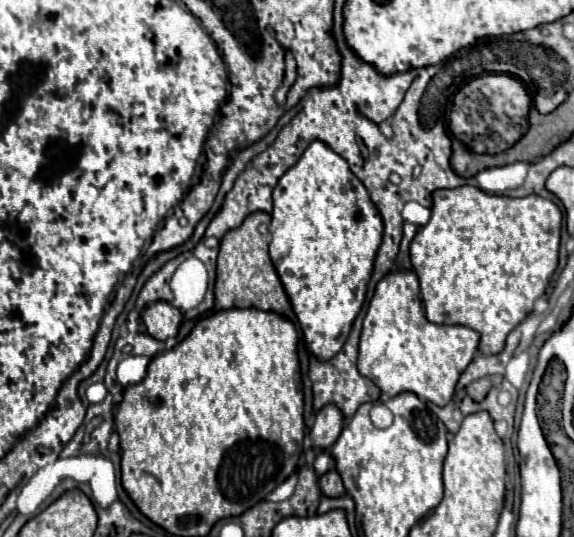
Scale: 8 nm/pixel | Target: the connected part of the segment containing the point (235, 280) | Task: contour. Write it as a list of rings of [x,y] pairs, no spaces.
[[[257,211],[251,213],[239,227],[225,233],[219,247],[217,259],[217,281],[215,281],[215,309],[231,309],[231,307],[255,307],[263,311],[275,311],[291,321],[297,321],[289,297],[283,289],[283,283],[271,263],[269,257],[269,225],[271,215]]]

